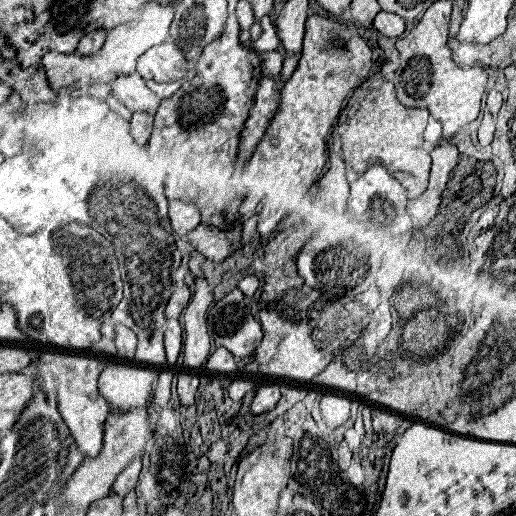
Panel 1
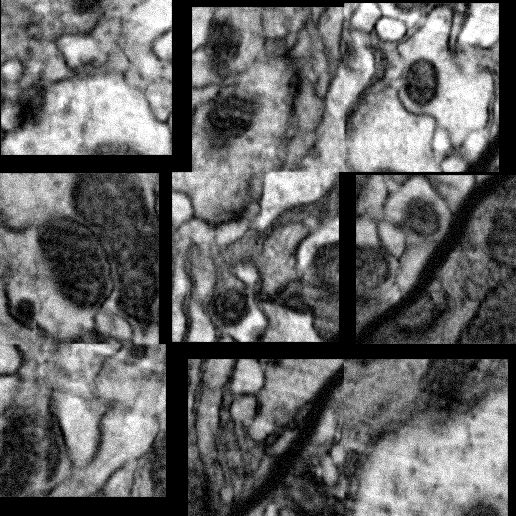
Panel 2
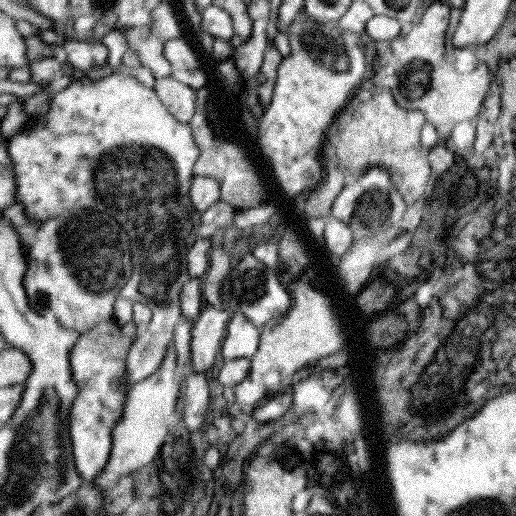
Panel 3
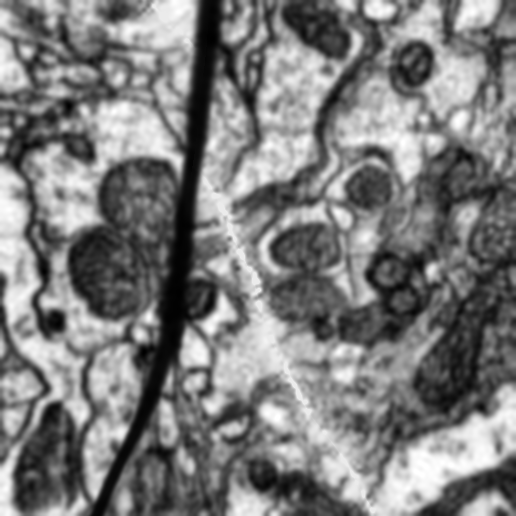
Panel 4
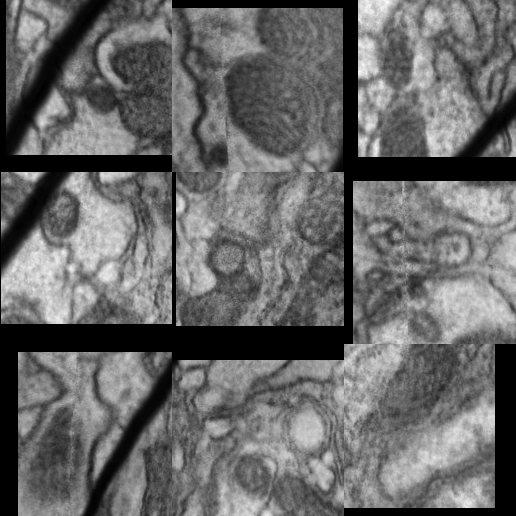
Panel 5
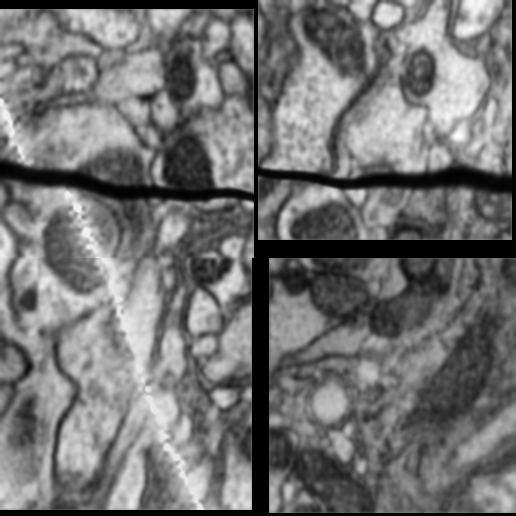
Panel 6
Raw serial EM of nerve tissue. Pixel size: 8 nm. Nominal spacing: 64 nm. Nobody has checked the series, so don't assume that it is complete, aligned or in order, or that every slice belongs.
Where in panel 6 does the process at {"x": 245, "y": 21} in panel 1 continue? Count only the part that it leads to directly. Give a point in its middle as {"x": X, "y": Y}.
{"x": 217, "y": 34}

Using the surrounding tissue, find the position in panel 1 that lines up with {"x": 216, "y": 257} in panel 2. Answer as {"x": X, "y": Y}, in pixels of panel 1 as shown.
{"x": 217, "y": 266}

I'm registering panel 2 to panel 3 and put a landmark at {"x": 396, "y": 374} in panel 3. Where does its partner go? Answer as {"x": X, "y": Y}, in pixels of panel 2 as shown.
{"x": 406, "y": 366}

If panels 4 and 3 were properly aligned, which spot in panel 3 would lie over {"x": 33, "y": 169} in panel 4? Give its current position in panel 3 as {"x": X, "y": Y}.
{"x": 23, "y": 151}

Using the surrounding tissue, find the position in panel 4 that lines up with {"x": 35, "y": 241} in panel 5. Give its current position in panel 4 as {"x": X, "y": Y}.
{"x": 386, "y": 93}

